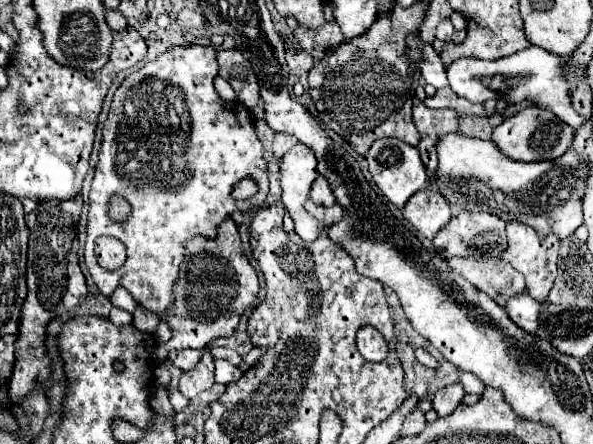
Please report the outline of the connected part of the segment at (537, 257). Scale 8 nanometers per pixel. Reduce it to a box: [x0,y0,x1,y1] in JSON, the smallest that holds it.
[502,221,558,303]

